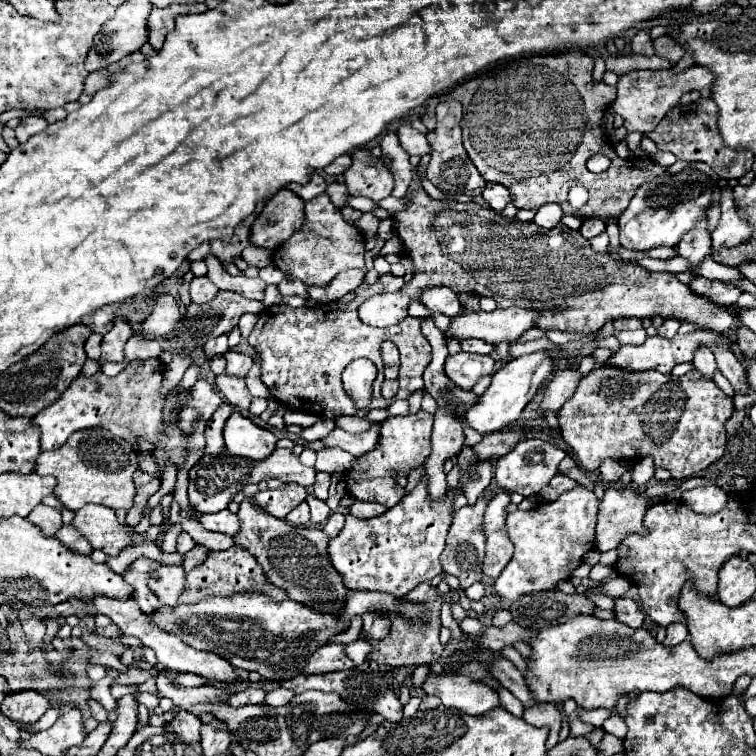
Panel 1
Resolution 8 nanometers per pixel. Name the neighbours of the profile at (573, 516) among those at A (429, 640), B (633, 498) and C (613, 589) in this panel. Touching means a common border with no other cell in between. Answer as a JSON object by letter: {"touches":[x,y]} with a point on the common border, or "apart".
{"A":"apart","B":{"touches":[596,524]},"C":"apart"}

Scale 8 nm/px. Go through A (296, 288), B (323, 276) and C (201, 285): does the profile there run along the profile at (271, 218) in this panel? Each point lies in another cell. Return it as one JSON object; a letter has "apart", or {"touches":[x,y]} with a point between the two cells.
{"A":"apart","B":{"touches":[296,230]},"C":"apart"}

